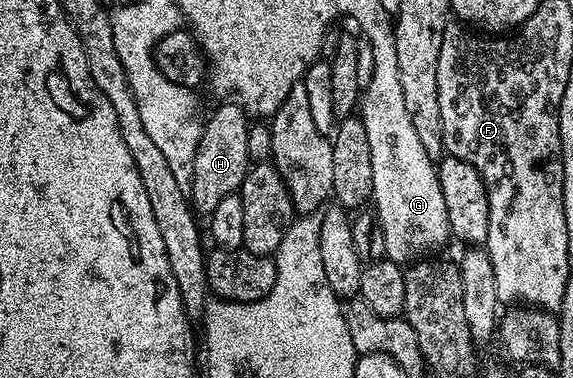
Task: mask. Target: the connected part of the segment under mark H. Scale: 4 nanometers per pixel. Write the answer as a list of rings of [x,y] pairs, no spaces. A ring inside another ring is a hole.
[[[238,102],[223,103],[211,115],[211,120],[203,123],[203,136],[197,145],[197,157],[193,161],[193,173],[191,174],[191,185],[189,188],[189,202],[200,216],[210,216],[213,209],[230,195],[236,194],[239,187],[245,181],[249,170],[249,160],[247,158],[247,128],[249,126],[249,116]]]

